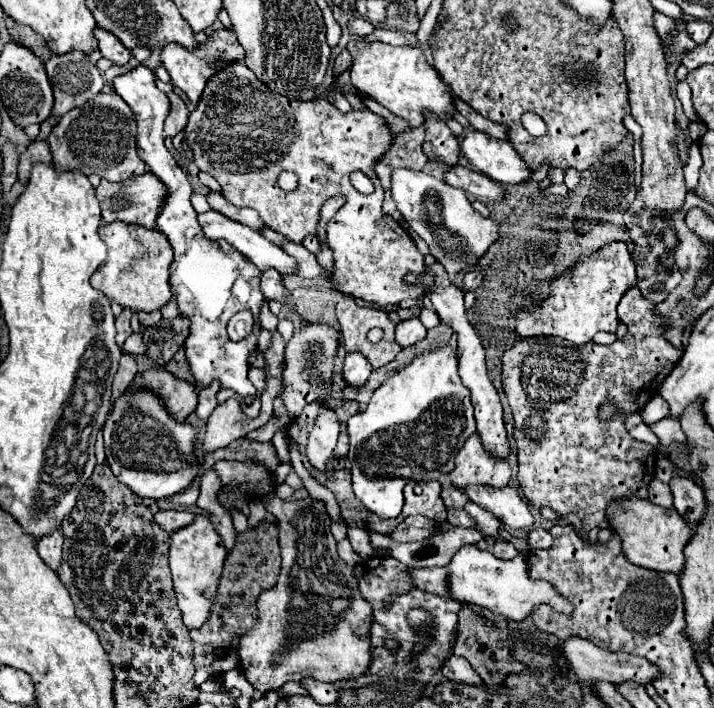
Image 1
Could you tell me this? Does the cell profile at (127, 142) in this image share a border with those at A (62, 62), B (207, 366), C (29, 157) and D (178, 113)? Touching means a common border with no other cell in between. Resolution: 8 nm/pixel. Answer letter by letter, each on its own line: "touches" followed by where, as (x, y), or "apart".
A: touches (81, 105)
B: touches (135, 128)
C: touches (49, 150)
D: apart

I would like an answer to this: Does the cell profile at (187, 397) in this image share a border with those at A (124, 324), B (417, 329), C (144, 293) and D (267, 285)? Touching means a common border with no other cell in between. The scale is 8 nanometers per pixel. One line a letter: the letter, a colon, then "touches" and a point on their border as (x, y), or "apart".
A: apart
B: apart
C: apart
D: apart

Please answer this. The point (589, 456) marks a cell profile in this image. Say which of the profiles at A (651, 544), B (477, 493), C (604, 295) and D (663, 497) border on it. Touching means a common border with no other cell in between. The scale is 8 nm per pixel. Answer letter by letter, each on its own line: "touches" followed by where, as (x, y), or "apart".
A: touches (619, 501)
B: touches (523, 496)
C: touches (558, 337)
D: touches (648, 486)

